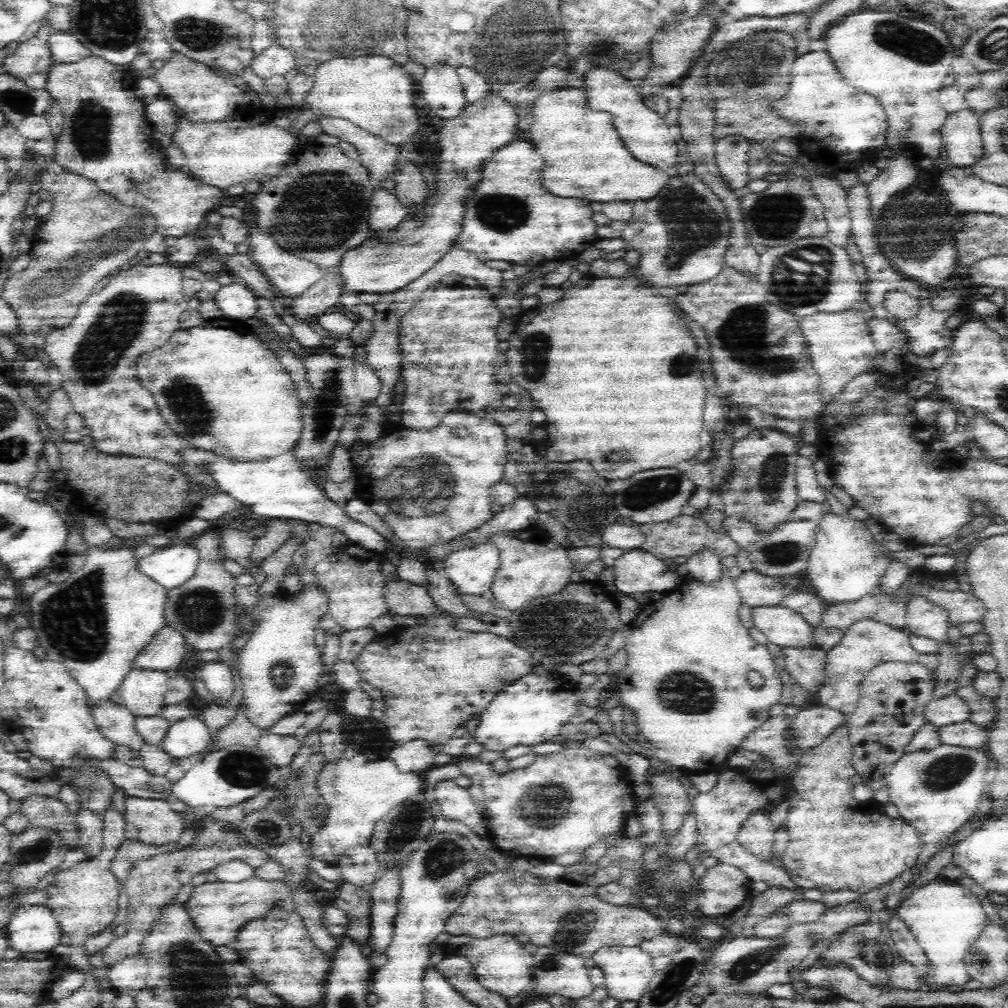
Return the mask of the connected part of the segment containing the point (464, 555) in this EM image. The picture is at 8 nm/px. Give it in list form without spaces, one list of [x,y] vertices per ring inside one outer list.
[[[482,543],[450,554],[443,562],[443,570],[460,595],[473,594],[492,600],[491,584],[498,565],[498,547]]]

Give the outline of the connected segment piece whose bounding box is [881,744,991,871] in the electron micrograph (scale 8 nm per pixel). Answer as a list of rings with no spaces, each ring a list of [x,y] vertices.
[[[940,744],[938,748],[904,754],[884,772],[881,780],[890,791],[889,801],[897,806],[900,818],[913,826],[922,839],[919,855],[910,870],[918,871],[925,867],[940,844],[975,815],[989,781],[989,759],[985,749]]]

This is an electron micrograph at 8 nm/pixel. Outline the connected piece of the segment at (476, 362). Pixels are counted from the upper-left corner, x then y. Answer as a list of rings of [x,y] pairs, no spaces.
[[[443,283],[423,290],[418,304],[401,317],[398,338],[401,350],[401,375],[404,392],[398,398],[400,420],[408,430],[430,431],[440,427],[448,412],[466,411],[480,417],[490,408],[500,410],[504,396],[494,384],[495,360],[498,353],[497,328],[505,311],[499,309],[486,288],[448,286]]]

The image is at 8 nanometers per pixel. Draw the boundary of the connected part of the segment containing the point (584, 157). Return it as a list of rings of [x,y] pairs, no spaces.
[[[568,86],[542,94],[534,101],[530,115],[534,122],[528,134],[534,146],[544,148],[542,188],[546,192],[562,198],[576,196],[592,202],[648,201],[668,184],[672,176],[693,172],[695,164],[687,155],[665,171],[636,160],[616,134],[612,116],[608,116],[607,112],[594,112],[586,104],[584,90]]]

